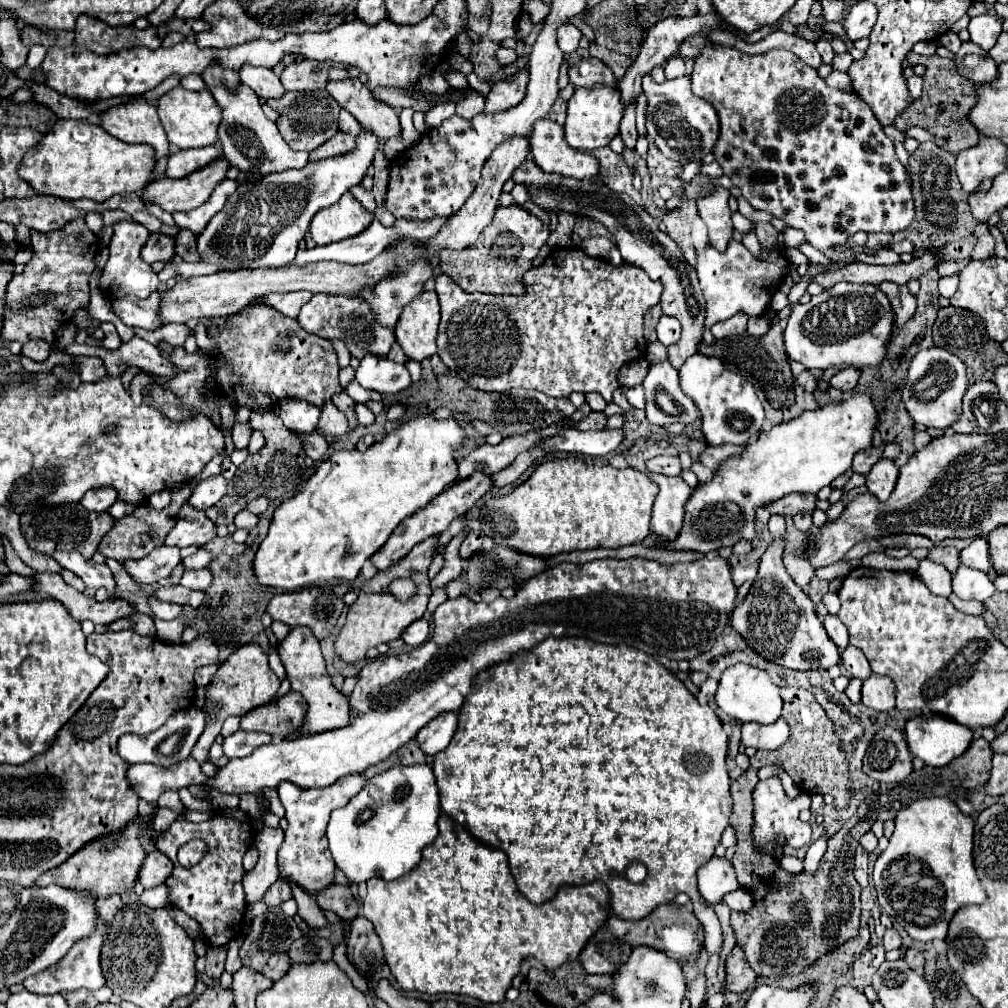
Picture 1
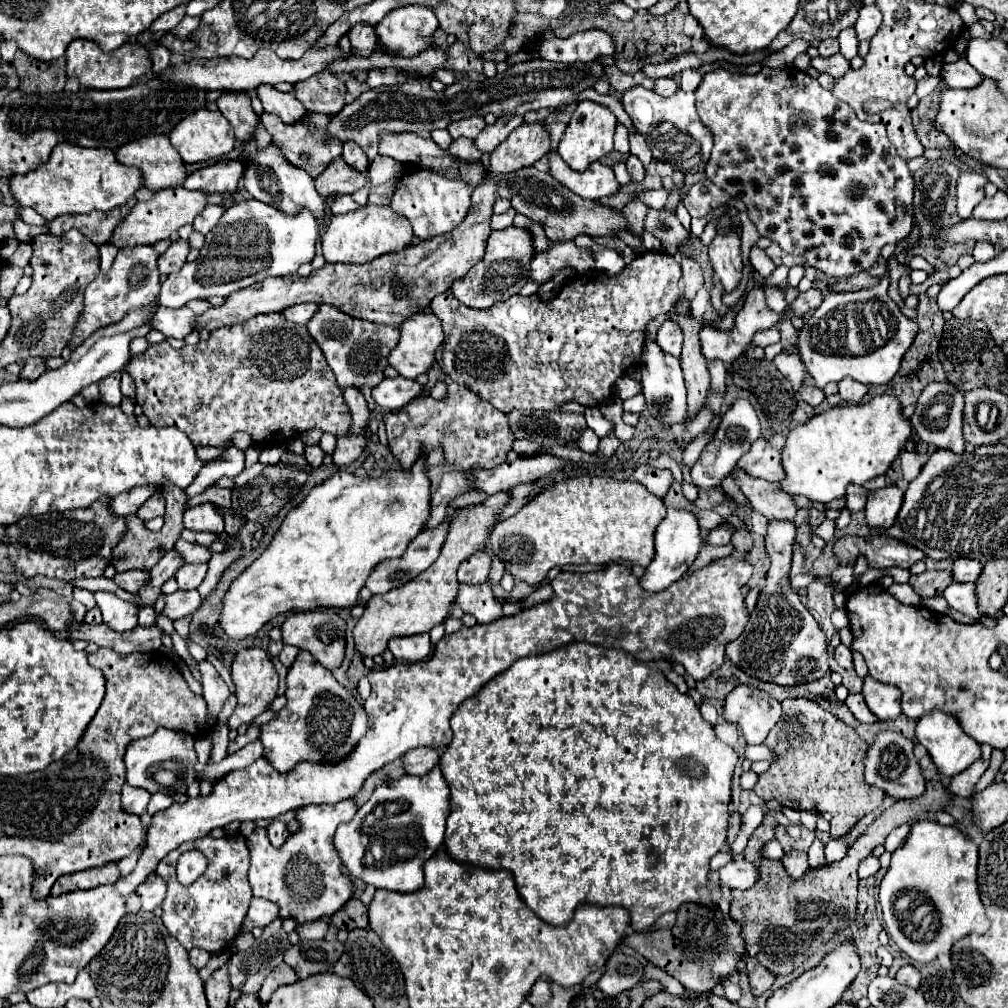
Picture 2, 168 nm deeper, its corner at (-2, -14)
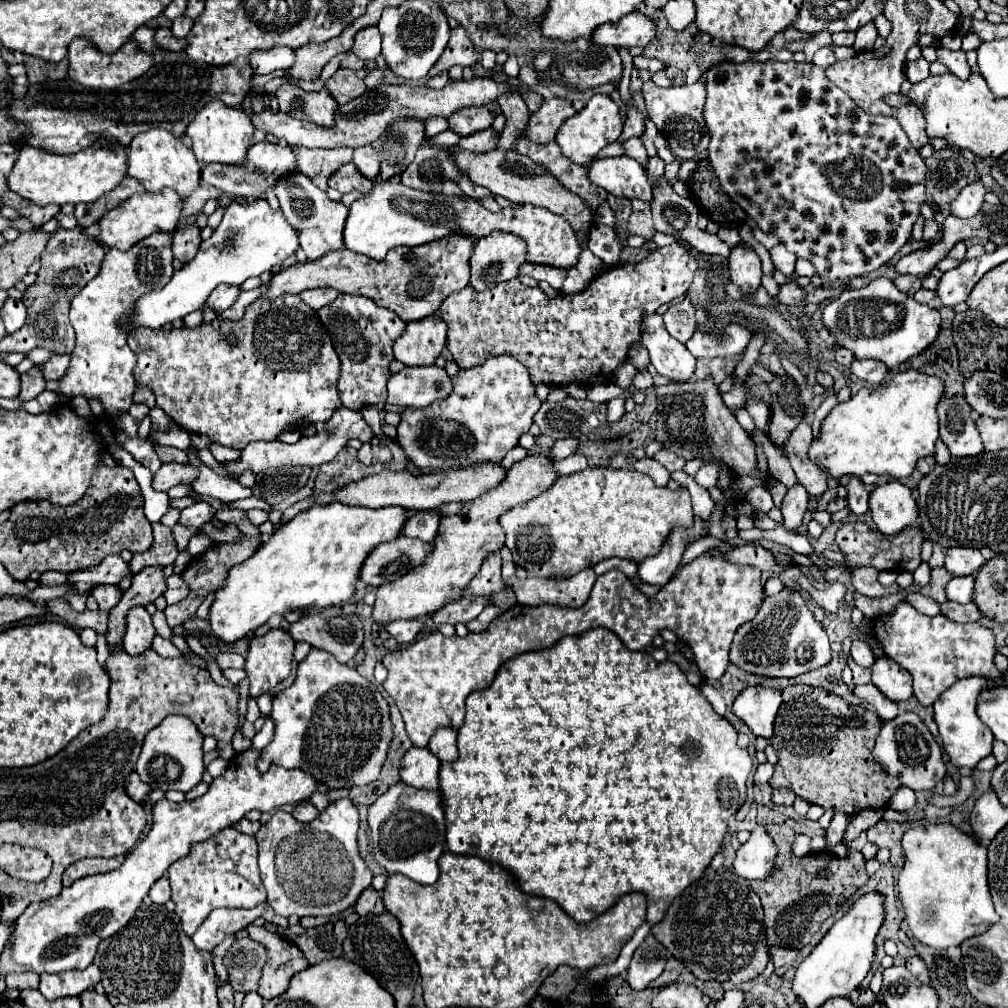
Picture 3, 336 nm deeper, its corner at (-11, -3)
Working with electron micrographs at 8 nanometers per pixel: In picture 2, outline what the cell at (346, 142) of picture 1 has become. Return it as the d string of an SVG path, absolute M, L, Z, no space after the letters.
M336 158L328 168L316 178L316 190L322 198L352 194L366 184L366 176L350 168L342 158Z

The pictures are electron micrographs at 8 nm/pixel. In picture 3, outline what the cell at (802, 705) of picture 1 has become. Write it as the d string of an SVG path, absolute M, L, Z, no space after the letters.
M793 685L783 689L783 705L775 719L771 745L779 761L769 781L773 789L791 789L797 797L855 815L867 807L885 807L899 781L873 761L871 749L881 729L881 719L863 705L851 705L823 687Z

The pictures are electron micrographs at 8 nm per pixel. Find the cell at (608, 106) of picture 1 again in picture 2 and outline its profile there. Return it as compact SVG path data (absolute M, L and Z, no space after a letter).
M582 100L578 102L568 126L566 126L566 132L556 148L556 152L562 156L562 160L572 168L572 170L578 170L582 172L584 168L588 168L588 164L600 160L602 156L606 156L608 152L612 152L612 138L614 138L614 128L616 128L616 116L602 104L596 104L596 102L590 102L590 100Z

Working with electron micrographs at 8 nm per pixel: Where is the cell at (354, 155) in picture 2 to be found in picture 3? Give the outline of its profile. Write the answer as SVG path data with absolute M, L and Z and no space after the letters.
M371 145L355 147L353 149L353 163L369 179L377 177L377 173L379 173L379 155L377 155L377 151Z

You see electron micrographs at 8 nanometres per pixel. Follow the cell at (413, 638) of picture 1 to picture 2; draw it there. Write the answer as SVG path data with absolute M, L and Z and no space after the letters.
M429 633L416 634L416 636L392 636L388 642L388 650L394 654L396 660L418 662L428 658L432 643Z

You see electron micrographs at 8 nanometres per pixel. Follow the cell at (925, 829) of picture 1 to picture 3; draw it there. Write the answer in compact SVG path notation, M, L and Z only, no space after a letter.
M921 821L919 825L905 831L903 853L905 853L905 863L903 869L899 871L897 889L909 931L919 943L929 945L933 949L957 947L963 939L979 935L987 931L993 923L997 923L999 915L993 909L993 901L989 893L987 847L977 843L971 835L963 833L953 823Z

